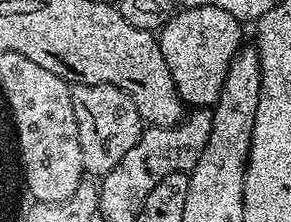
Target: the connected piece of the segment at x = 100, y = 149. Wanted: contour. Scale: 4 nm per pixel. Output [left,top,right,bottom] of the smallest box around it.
[71,83,144,176]

